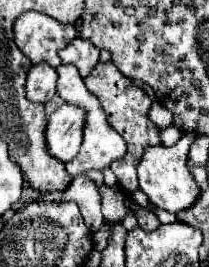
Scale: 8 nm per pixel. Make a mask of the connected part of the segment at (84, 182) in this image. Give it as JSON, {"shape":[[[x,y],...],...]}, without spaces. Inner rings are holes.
{"shape":[[[75,176],[73,182],[69,184],[69,188],[63,194],[47,194],[45,202],[51,202],[51,200],[57,200],[57,202],[73,200],[73,202],[77,202],[81,216],[85,220],[85,226],[91,232],[97,232],[101,228],[103,220],[105,220],[103,214],[101,214],[99,190],[87,176]]]}

